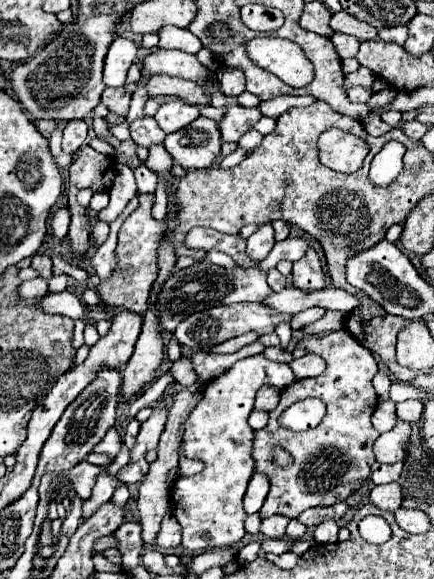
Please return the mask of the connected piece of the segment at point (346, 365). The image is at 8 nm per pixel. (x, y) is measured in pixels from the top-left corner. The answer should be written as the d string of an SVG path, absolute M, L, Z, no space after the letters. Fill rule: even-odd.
M347 329L333 331L321 337L305 337L299 347L309 353L317 353L327 361L323 375L315 379L301 379L281 393L281 401L275 411L269 413L269 425L255 431L255 471L261 471L271 481L271 491L259 511L261 519L271 515L285 515L297 519L305 509L311 507L331 507L341 497L349 497L367 481L373 465L373 443L379 431L371 425L371 413L377 407L377 393L371 383L377 373L377 361L371 351L367 351ZM303 397L319 397L327 405L327 415L323 421L305 433L295 433L279 423L279 415ZM281 447L291 453L293 463L279 467L273 463L273 451Z

